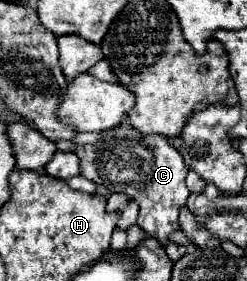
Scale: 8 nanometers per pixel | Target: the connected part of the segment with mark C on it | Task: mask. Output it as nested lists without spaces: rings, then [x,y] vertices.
[[[121,122],[119,126],[103,132],[103,138],[97,144],[77,146],[75,152],[81,160],[81,176],[93,182],[99,178],[97,182],[111,192],[115,192],[115,186],[123,186],[121,190],[139,206],[137,226],[161,242],[161,246],[167,246],[169,234],[179,230],[179,208],[185,206],[189,198],[189,190],[185,186],[187,166],[169,140],[165,136],[143,136],[131,124]]]

